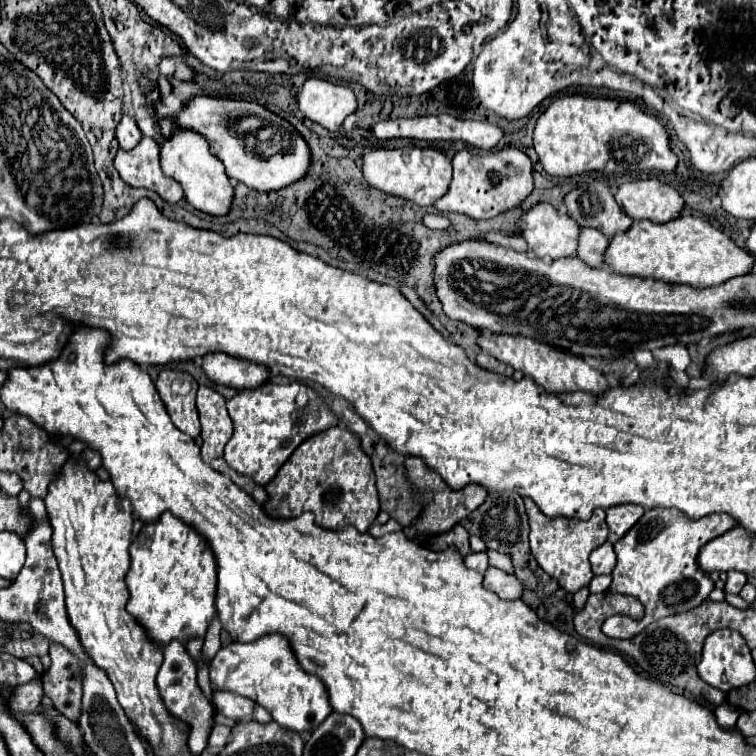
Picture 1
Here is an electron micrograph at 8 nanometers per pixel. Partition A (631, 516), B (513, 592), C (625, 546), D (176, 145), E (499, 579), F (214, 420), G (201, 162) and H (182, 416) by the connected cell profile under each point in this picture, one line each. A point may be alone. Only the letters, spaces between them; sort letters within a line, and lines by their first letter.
A
B E
C
D G
F
H

